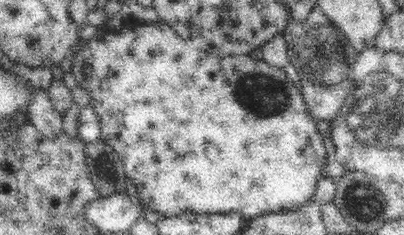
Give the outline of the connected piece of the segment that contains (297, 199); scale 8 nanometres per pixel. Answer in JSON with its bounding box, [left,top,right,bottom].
[71,21,327,219]

